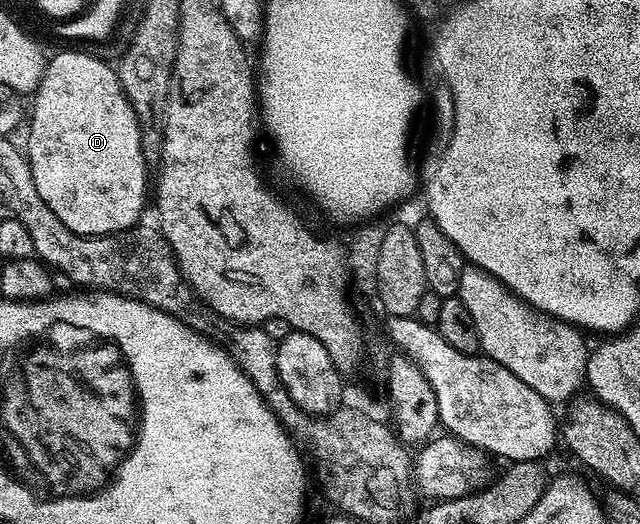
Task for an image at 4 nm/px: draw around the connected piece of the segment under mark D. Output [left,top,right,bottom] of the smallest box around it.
[24,50,148,234]

